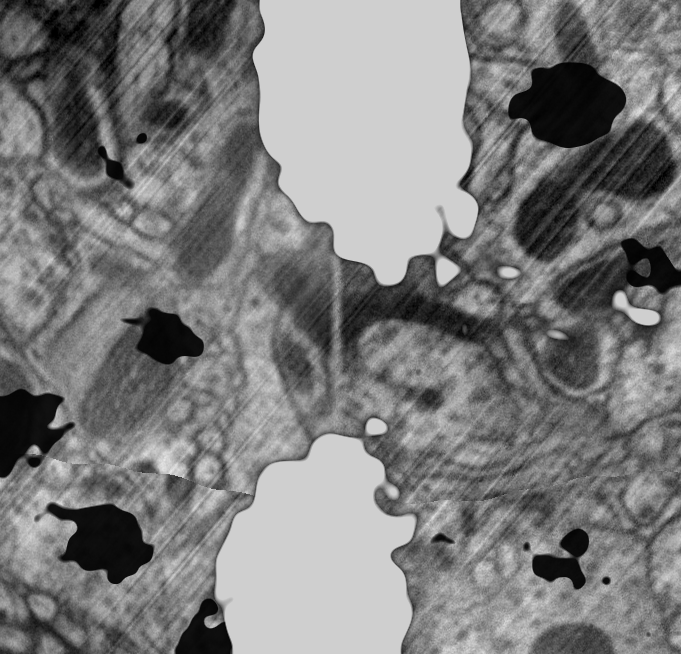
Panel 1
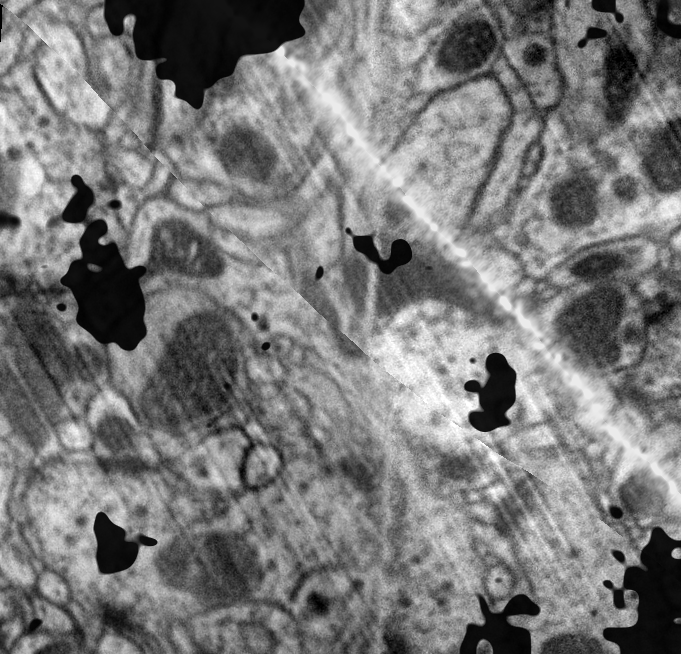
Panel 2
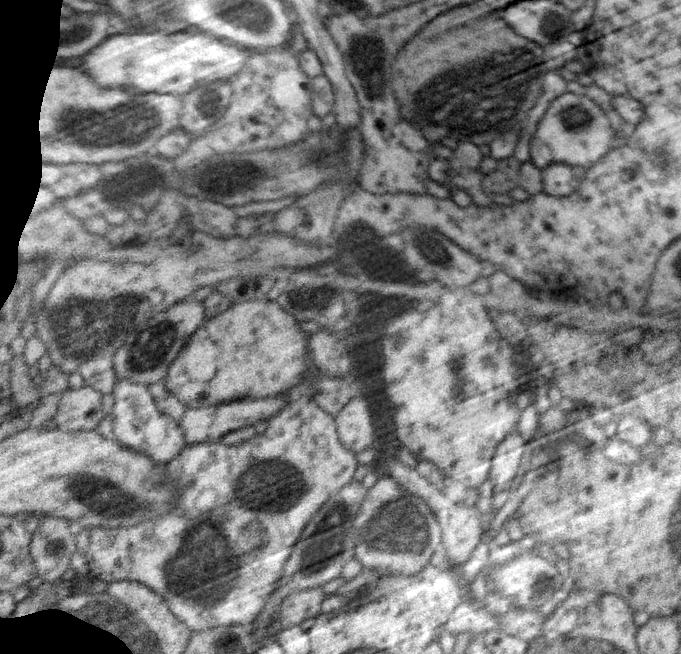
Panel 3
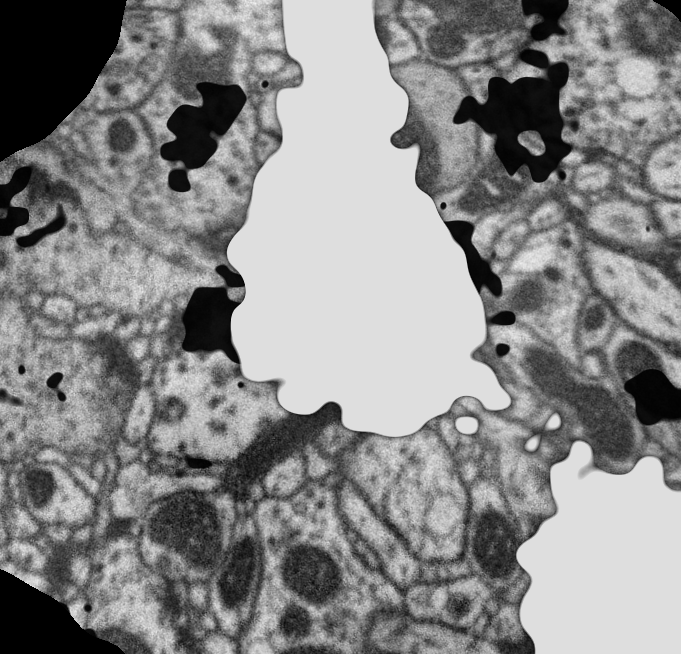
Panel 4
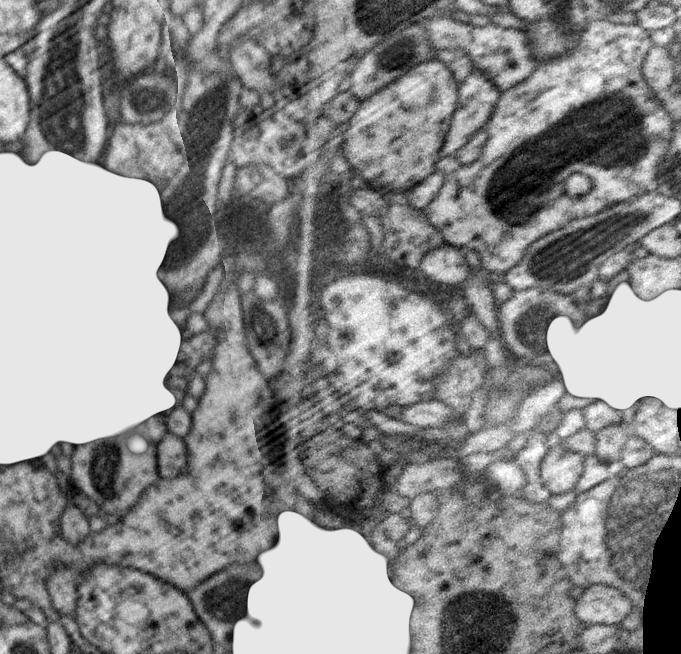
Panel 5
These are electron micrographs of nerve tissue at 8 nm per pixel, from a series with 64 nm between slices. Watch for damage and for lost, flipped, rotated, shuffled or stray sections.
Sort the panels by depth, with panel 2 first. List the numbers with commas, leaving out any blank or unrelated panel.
2, 4, 3, 1, 5

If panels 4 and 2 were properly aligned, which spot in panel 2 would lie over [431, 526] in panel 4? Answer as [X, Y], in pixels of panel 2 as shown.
[477, 115]

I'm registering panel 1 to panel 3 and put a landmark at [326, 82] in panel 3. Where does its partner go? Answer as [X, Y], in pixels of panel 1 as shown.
[140, 229]

